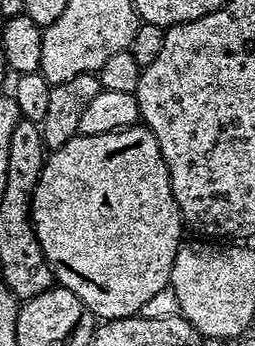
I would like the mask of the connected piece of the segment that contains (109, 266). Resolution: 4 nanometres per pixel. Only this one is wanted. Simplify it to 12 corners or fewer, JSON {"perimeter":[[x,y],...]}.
{"perimeter":[[145,124],[75,134],[28,207],[95,319],[167,289],[182,213]]}

